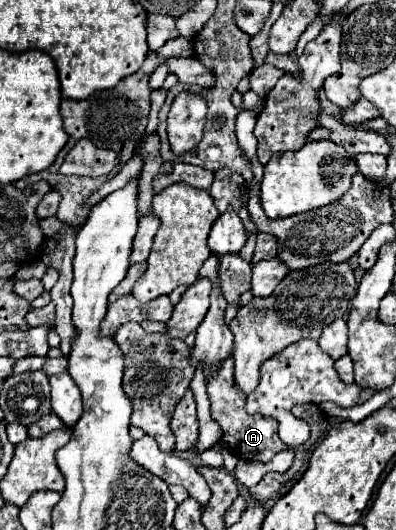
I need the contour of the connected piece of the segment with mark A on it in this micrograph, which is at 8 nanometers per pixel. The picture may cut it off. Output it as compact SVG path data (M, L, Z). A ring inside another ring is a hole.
M226 359L220 363L220 367L216 371L212 371L210 379L206 381L206 391L212 403L212 419L218 421L218 425L222 427L224 435L222 435L222 445L228 447L232 451L232 455L236 455L238 459L246 459L246 461L262 461L268 463L276 453L280 451L288 451L292 447L284 445L278 437L278 421L276 419L266 419L266 417L252 417L244 411L244 395L238 393L234 389L234 361Z

